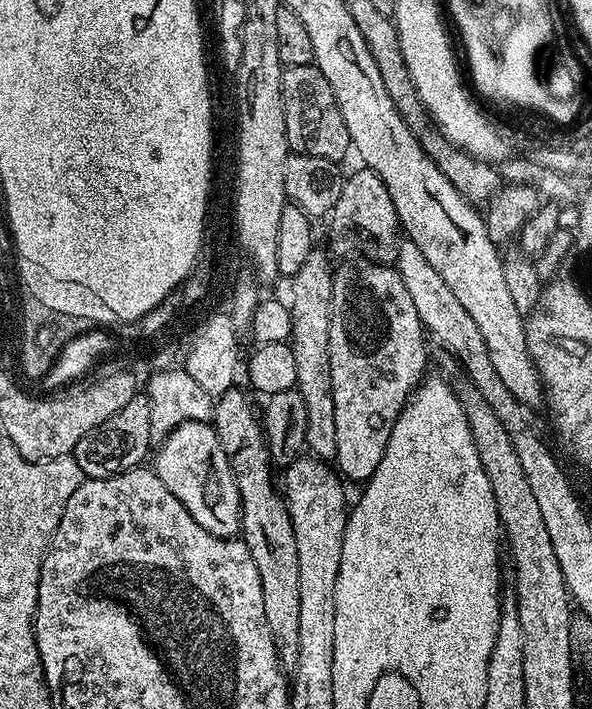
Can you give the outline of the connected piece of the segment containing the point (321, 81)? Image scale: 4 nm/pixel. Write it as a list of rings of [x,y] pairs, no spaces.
[[[315,63],[287,66],[280,79],[280,89],[286,114],[286,138],[289,149],[295,154],[340,162],[340,159],[350,152],[352,139],[350,130],[346,130],[342,110],[338,110],[334,90],[330,82],[326,82],[326,74],[322,74],[322,70],[318,70]]]

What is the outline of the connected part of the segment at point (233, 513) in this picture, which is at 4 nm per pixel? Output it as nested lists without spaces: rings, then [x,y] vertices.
[[[203,420],[182,422],[166,439],[159,441],[157,448],[160,449],[156,452],[154,470],[158,478],[162,478],[166,490],[170,490],[170,494],[174,494],[174,498],[178,498],[182,506],[186,506],[190,518],[194,518],[194,522],[198,522],[202,530],[210,530],[210,534],[225,538],[235,537],[240,531],[240,495],[234,482],[232,467],[222,450],[222,442],[218,442],[218,434],[211,423]]]

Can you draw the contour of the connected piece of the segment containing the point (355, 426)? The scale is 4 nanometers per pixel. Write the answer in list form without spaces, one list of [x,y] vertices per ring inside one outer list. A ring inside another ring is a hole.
[[[367,258],[359,262],[353,266],[352,273],[336,270],[332,274],[330,382],[334,390],[334,435],[338,438],[335,467],[345,481],[366,482],[386,454],[394,422],[425,379],[428,352],[424,349],[424,323],[418,318],[418,310],[414,310],[414,301],[399,272],[395,267]]]

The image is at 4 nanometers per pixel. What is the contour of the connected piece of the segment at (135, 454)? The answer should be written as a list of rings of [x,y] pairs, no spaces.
[[[138,394],[118,410],[102,426],[90,430],[78,442],[78,446],[72,451],[72,457],[76,459],[77,469],[87,479],[97,480],[106,478],[114,474],[122,474],[131,468],[139,468],[145,463],[144,455],[148,452],[148,447],[153,443],[150,438],[150,406],[148,405],[147,395]]]

